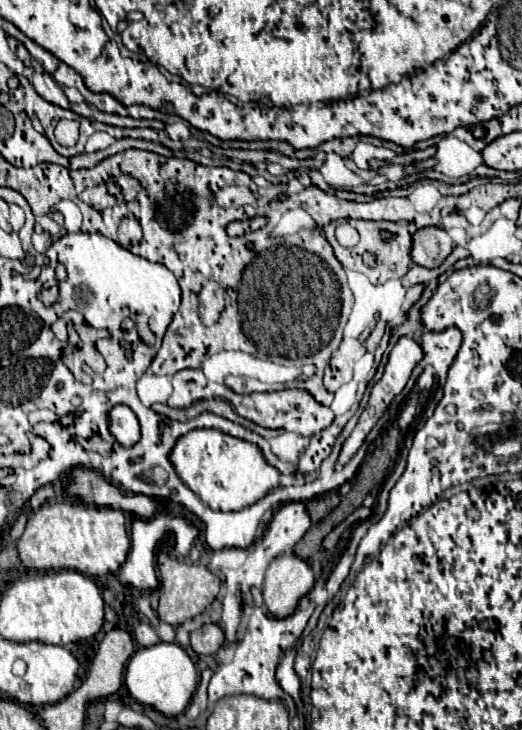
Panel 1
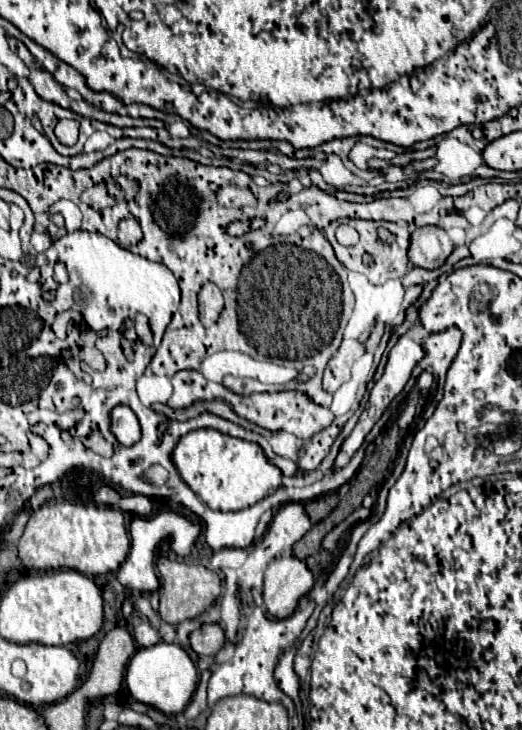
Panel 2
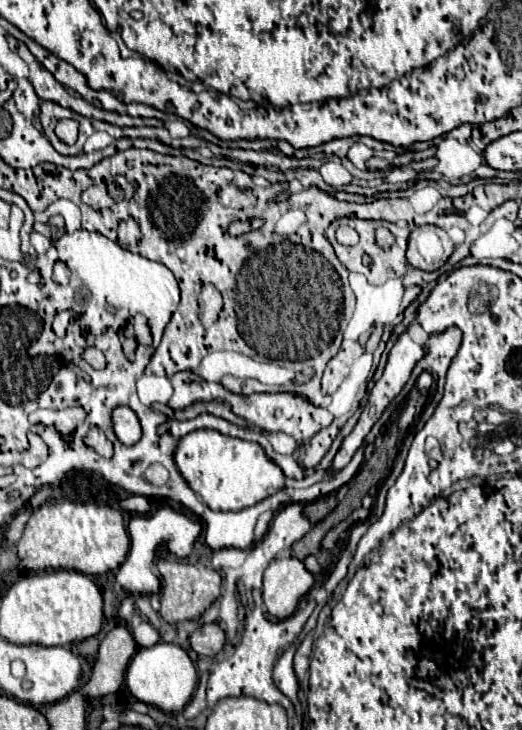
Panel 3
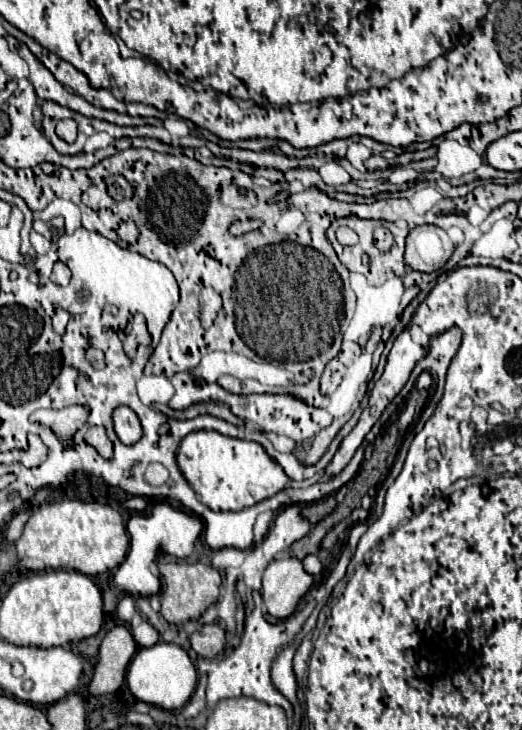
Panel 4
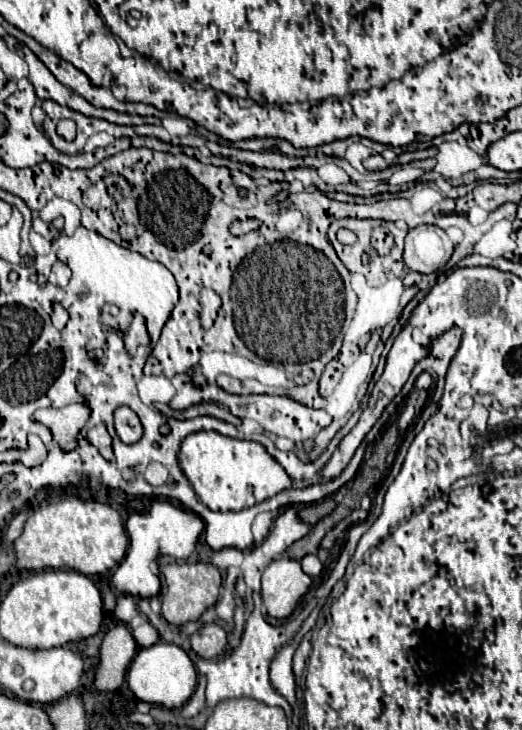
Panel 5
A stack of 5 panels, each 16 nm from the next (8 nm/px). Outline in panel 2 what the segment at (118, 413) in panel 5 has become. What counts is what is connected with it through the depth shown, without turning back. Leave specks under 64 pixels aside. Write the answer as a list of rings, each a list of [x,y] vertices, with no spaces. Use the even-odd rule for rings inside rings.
[[[116,406],[110,412],[110,420],[112,420],[112,434],[116,436],[116,440],[124,446],[132,446],[141,438],[141,427],[139,420],[128,408],[128,406]]]

